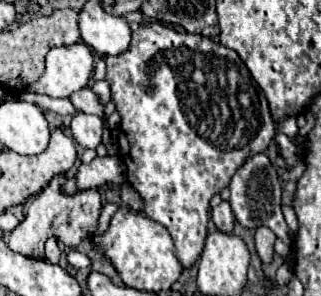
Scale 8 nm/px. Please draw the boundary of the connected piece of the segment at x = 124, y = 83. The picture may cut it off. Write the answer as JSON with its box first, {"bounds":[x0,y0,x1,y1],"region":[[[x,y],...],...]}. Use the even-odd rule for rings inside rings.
{"bounds":[105,22,277,268],"region":[[[159,22],[141,24],[131,34],[131,44],[125,52],[107,56],[105,80],[121,116],[117,142],[127,144],[121,152],[127,168],[125,176],[139,192],[143,212],[169,230],[181,264],[189,268],[205,246],[211,196],[229,186],[231,174],[247,158],[263,152],[277,134],[267,98],[235,50],[201,34],[175,32]]]}

